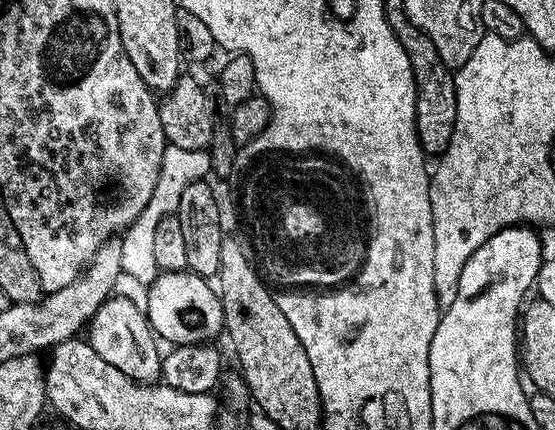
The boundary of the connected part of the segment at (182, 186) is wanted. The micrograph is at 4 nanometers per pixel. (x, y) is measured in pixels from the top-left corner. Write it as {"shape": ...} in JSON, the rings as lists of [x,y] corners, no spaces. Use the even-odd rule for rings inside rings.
{"shape":[[[165,145],[162,152],[162,168],[158,174],[158,184],[154,186],[154,196],[150,196],[150,204],[142,208],[142,212],[123,231],[119,239],[122,244],[122,268],[127,277],[136,282],[151,284],[157,276],[154,264],[154,231],[163,218],[175,214],[178,200],[182,200],[182,192],[190,188],[190,184],[205,181],[213,173],[211,156],[208,150],[195,150],[194,148],[174,148]]]}

